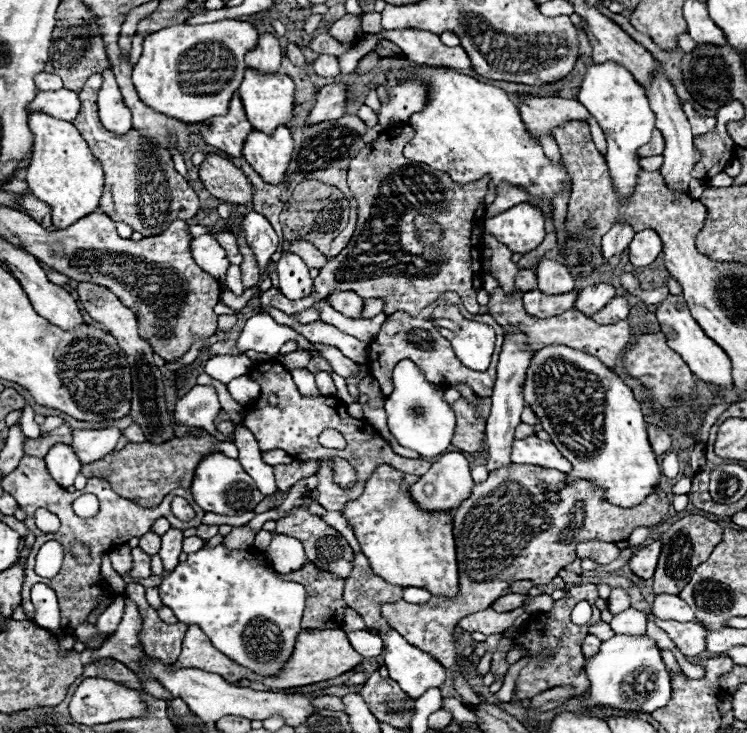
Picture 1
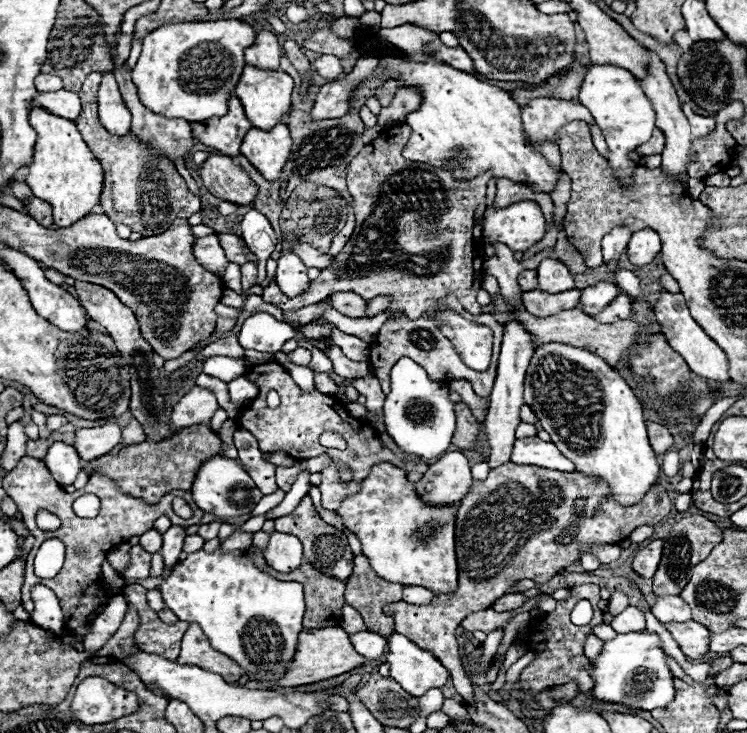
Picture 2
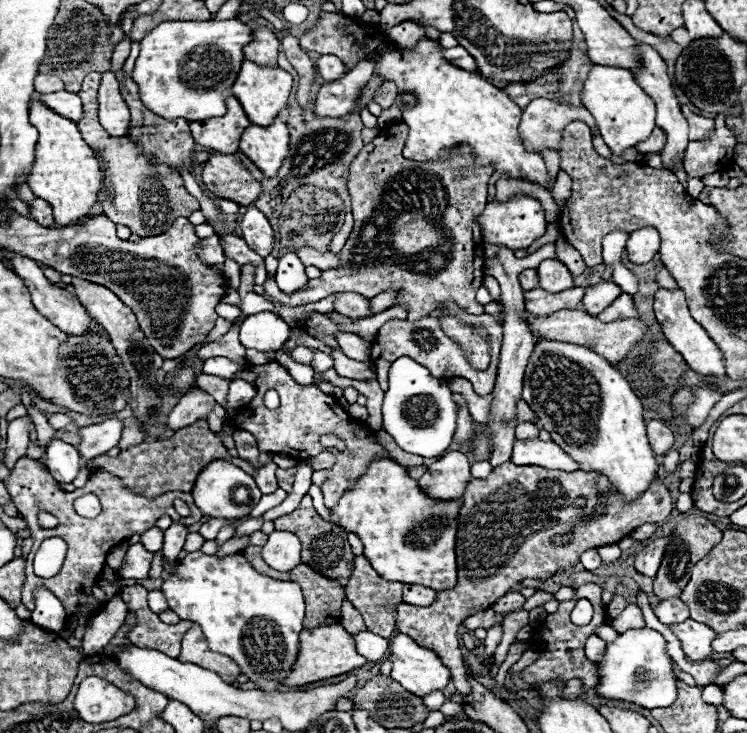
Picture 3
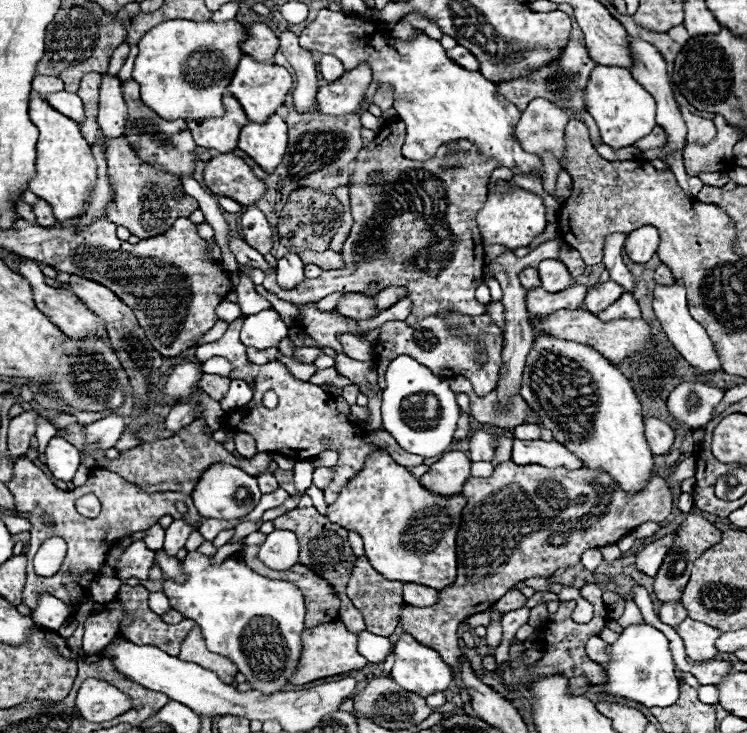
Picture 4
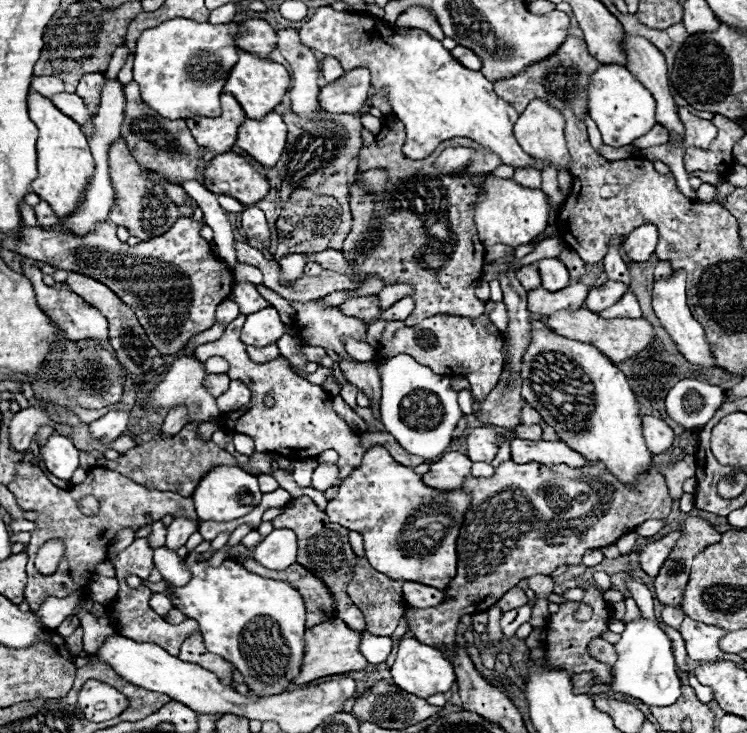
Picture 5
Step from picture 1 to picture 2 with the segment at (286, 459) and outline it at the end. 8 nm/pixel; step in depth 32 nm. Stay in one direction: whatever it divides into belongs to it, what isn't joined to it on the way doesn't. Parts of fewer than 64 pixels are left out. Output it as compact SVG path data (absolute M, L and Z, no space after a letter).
M270 452L270 454L266 454L266 460L272 462L272 464L276 464L276 466L284 466L284 468L288 468L288 466L292 466L296 462L296 460L292 460L284 452Z

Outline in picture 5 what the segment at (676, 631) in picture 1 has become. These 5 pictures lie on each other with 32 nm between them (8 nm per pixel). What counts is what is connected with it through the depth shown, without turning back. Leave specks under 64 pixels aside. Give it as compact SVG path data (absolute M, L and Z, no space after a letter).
M686 616L682 622L682 628L680 628L680 634L686 640L686 650L692 660L714 662L714 660L722 658L724 652L720 650L718 642L726 634L724 628L706 626L706 624L700 624Z

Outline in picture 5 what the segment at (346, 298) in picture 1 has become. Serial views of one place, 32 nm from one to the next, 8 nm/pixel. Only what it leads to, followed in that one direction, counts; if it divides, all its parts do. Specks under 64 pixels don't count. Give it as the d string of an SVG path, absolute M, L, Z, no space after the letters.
M360 296L360 298L348 298L344 304L340 304L340 310L348 316L356 316L362 318L366 322L380 318L380 314L384 312L378 304L376 296Z

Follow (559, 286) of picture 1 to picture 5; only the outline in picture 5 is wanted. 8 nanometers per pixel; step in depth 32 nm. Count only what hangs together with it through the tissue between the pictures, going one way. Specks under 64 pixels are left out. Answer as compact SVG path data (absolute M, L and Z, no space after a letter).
M558 258L540 260L538 270L540 270L540 276L542 276L542 288L546 288L550 292L562 290L562 288L566 288L570 284L568 270Z

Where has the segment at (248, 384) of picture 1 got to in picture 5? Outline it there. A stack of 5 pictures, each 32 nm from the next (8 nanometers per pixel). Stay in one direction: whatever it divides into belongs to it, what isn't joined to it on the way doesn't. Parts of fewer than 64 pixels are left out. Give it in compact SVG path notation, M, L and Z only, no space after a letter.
M232 380L230 388L216 398L216 406L222 414L226 414L226 412L232 412L232 410L238 410L248 400L250 400L250 390L242 382Z

